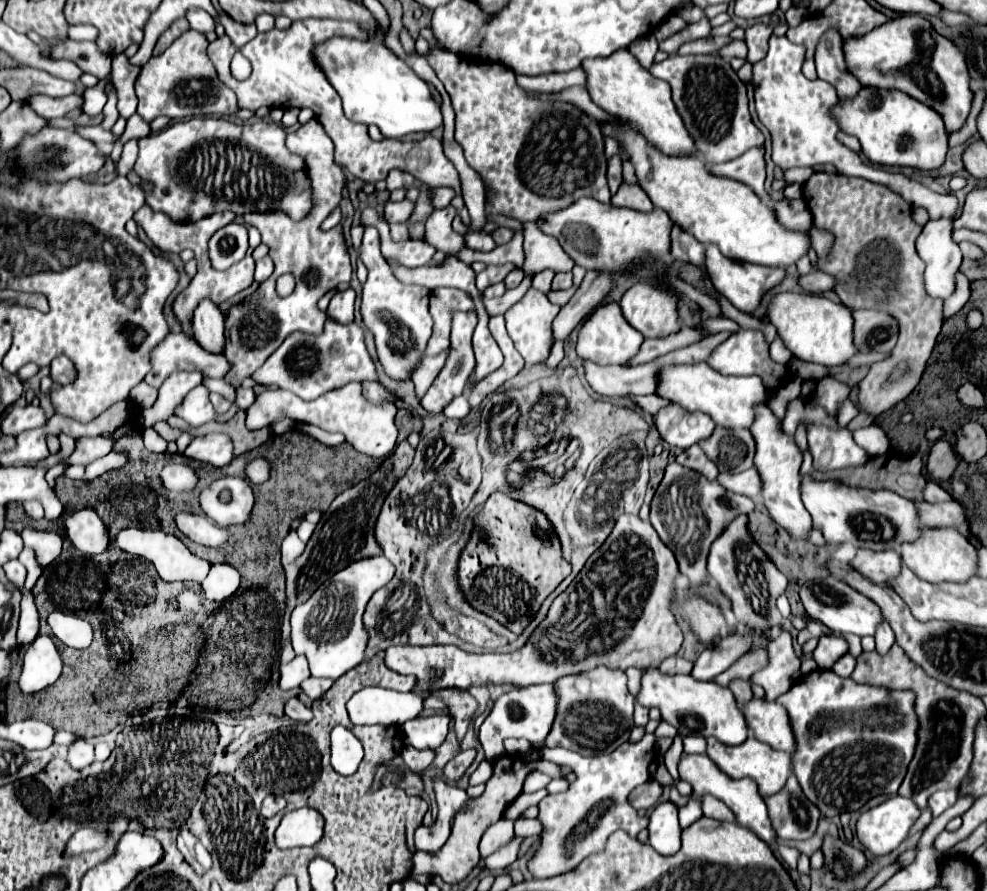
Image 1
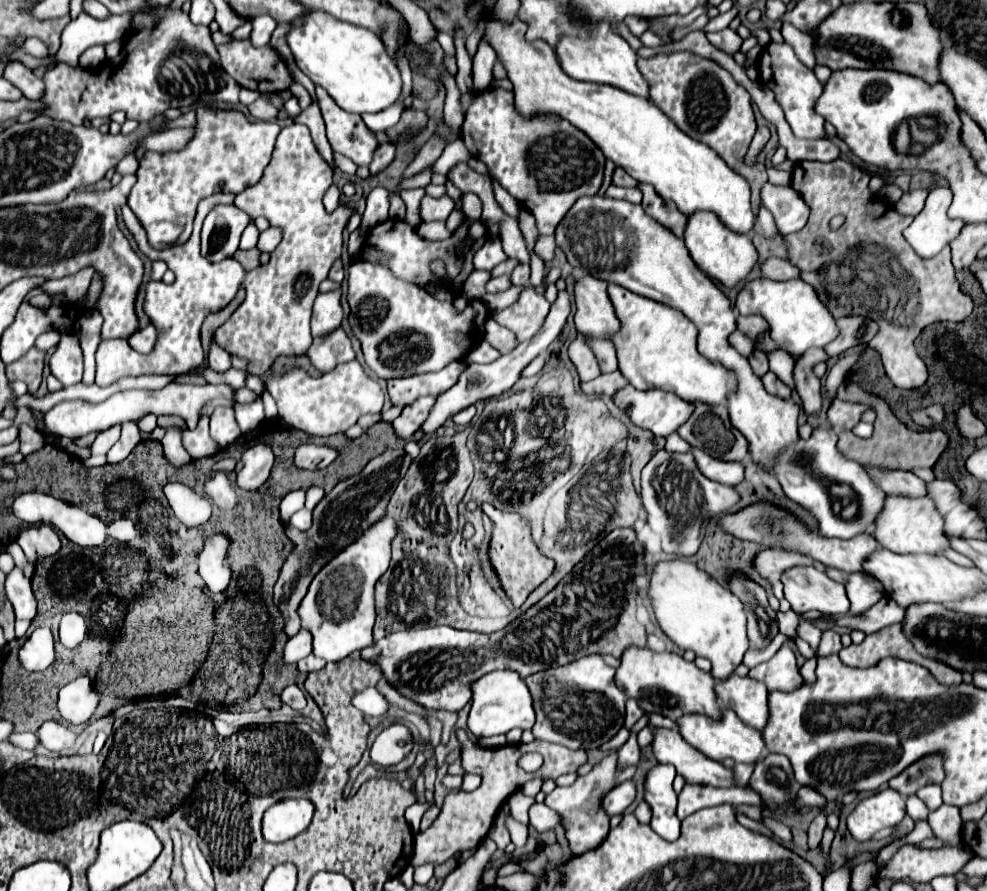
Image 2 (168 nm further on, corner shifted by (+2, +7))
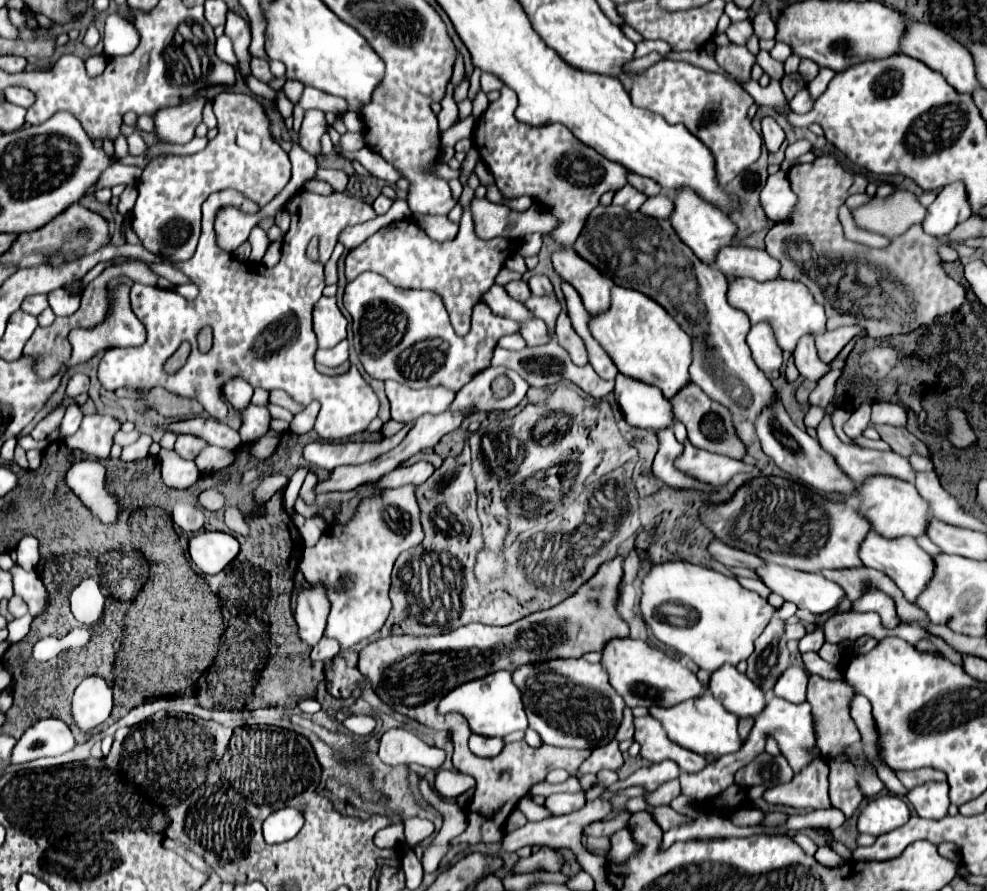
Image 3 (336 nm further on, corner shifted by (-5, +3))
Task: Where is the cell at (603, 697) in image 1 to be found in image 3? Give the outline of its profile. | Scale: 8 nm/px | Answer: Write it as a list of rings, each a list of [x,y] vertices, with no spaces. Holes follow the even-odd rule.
[[[584,658],[576,660],[546,660],[544,664],[524,664],[524,668],[516,668],[512,672],[512,680],[516,688],[520,688],[524,696],[524,710],[528,712],[528,726],[536,730],[544,744],[562,746],[562,748],[598,748],[608,744],[622,720],[624,700],[616,694],[616,690],[608,682],[608,674],[600,664],[590,664]]]

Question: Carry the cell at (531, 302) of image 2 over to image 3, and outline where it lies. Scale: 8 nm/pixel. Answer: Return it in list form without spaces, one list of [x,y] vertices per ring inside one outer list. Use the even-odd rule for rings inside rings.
[[[364,272],[346,286],[344,306],[352,314],[354,348],[368,376],[376,380],[396,380],[410,388],[442,386],[458,392],[472,376],[490,366],[498,340],[504,334],[518,332],[516,322],[494,316],[484,302],[478,302],[472,312],[470,334],[458,338],[444,302],[436,292],[400,290],[374,272]]]

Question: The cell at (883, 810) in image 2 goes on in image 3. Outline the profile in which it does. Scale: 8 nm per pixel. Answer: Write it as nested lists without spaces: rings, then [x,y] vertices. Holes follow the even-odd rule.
[[[894,794],[878,796],[872,802],[868,802],[868,806],[860,812],[858,832],[880,836],[894,828],[900,828],[902,824],[908,822],[908,818],[910,818],[910,810],[902,798]]]

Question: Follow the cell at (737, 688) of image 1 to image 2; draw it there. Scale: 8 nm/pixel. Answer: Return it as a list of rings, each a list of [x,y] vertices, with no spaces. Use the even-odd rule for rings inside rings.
[[[671,560],[671,562],[659,562],[653,570],[651,576],[651,600],[653,600],[653,610],[659,620],[661,630],[683,650],[693,650],[697,656],[709,658],[711,660],[711,674],[716,680],[727,680],[733,670],[741,664],[743,654],[749,648],[747,632],[745,632],[745,610],[741,600],[729,592],[727,586],[719,584],[713,580],[707,572],[699,570],[695,564],[685,562],[685,560]]]

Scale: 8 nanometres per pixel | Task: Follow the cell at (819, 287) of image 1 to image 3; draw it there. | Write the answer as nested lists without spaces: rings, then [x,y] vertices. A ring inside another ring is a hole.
[[[724,246],[716,256],[716,268],[724,276],[748,276],[754,280],[778,278],[780,264],[762,248],[752,246]]]

